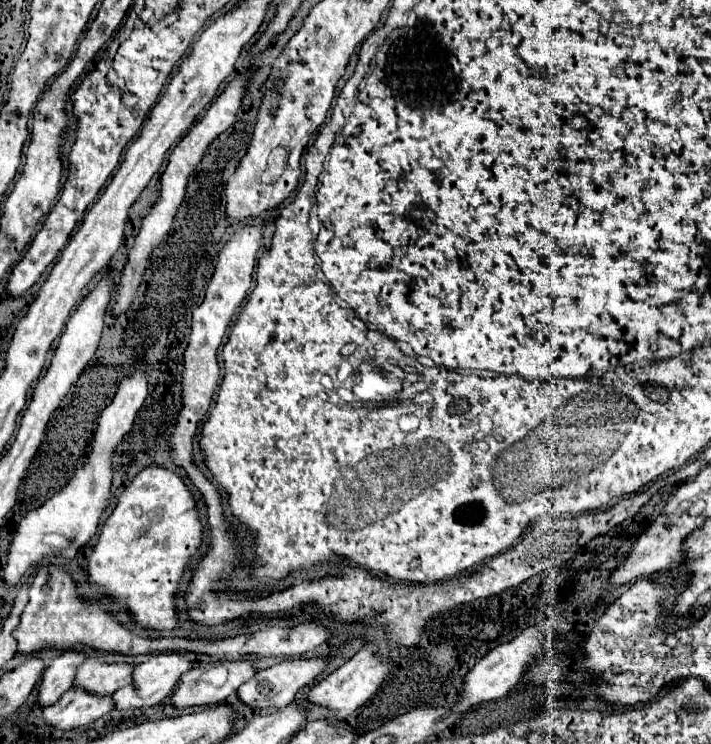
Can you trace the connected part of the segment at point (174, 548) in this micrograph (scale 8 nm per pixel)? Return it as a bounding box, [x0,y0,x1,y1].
[89,465,203,629]

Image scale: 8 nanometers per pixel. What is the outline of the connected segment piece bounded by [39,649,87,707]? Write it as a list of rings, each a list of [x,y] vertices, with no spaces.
[[[61,651],[45,669],[41,677],[41,687],[39,687],[39,703],[43,707],[53,705],[71,685],[77,673],[77,667],[85,661],[85,653],[81,651]]]

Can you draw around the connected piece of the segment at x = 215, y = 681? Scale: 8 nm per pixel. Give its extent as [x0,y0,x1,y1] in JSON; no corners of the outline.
[171,661,257,707]

